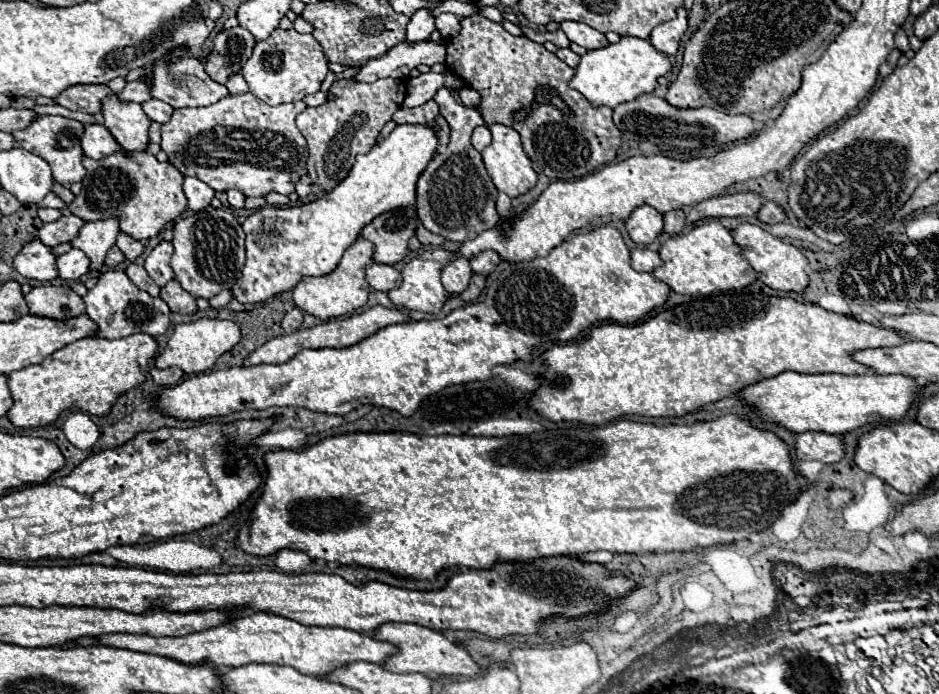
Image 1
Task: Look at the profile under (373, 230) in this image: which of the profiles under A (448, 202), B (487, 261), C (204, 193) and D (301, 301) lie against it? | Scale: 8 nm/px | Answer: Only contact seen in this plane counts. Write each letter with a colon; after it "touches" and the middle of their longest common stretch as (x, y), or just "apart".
A: touches (416, 214)
B: apart
C: apart
D: touches (371, 243)

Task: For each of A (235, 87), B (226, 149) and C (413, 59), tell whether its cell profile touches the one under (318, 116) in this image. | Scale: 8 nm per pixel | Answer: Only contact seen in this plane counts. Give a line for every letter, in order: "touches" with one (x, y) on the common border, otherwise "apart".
A: apart
B: touches (305, 139)
C: touches (378, 78)

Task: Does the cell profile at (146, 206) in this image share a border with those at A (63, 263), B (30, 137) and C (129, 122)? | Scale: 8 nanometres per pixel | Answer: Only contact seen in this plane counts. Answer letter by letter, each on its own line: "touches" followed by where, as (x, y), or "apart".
A: apart
B: touches (84, 168)
C: touches (132, 153)

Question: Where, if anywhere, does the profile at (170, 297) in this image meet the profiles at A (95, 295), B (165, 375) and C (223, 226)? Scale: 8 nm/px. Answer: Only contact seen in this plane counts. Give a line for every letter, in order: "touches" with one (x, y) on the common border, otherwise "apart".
A: touches (165, 303)
B: apart
C: touches (185, 289)

